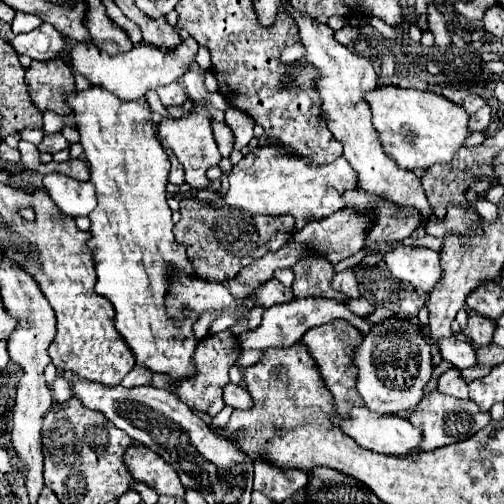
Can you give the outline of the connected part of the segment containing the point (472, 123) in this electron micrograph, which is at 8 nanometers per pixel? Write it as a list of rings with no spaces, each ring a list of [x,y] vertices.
[[[483,106],[469,118],[469,132],[483,132],[491,122],[491,108]]]

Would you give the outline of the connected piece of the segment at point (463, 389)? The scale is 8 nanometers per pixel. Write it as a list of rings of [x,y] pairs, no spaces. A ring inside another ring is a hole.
[[[451,368],[437,378],[437,390],[455,398],[469,398],[467,382],[461,378],[461,372],[457,368]]]

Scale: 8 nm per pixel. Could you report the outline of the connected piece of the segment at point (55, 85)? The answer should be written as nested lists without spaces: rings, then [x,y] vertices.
[[[55,58],[49,62],[31,62],[27,68],[27,86],[31,102],[41,112],[51,110],[59,116],[71,114],[65,94],[75,92],[75,76],[63,60]]]

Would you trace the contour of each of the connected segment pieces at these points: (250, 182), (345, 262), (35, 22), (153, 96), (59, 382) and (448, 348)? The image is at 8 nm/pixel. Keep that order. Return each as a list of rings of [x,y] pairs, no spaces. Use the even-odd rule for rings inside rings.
[[[259,146],[251,150],[237,166],[233,166],[233,172],[229,174],[229,190],[225,198],[219,198],[217,202],[211,202],[213,208],[219,206],[237,206],[243,210],[249,210],[253,214],[291,214],[295,216],[295,228],[303,228],[311,220],[319,220],[325,216],[331,216],[339,210],[347,208],[347,202],[343,200],[343,194],[347,190],[357,190],[357,176],[355,170],[347,164],[347,160],[341,156],[339,160],[323,166],[313,166],[307,160],[297,158],[289,148],[275,148],[275,146]]]
[[[363,247],[357,254],[355,254],[349,258],[343,259],[338,264],[336,264],[335,265],[336,272],[344,271],[347,268],[360,263],[361,260],[366,256],[366,254],[367,254],[367,250],[366,250],[366,248]]]
[[[17,12],[13,22],[11,22],[11,28],[15,34],[25,34],[25,32],[31,32],[35,28],[39,28],[43,20],[39,20],[39,16],[35,14],[23,14],[23,12]]]
[[[149,90],[145,95],[149,106],[153,112],[157,112],[162,116],[165,116],[165,118],[171,118],[171,114],[167,112],[165,107],[163,106],[156,90]]]
[[[59,376],[59,378],[55,380],[55,384],[53,384],[53,398],[55,398],[55,402],[57,402],[57,404],[67,402],[67,400],[71,398],[69,382],[67,382],[67,380],[63,380],[61,376]]]
[[[453,336],[437,340],[437,348],[441,352],[441,358],[451,362],[457,368],[471,368],[471,366],[475,366],[475,350],[469,344],[461,342],[461,340],[453,338]]]

